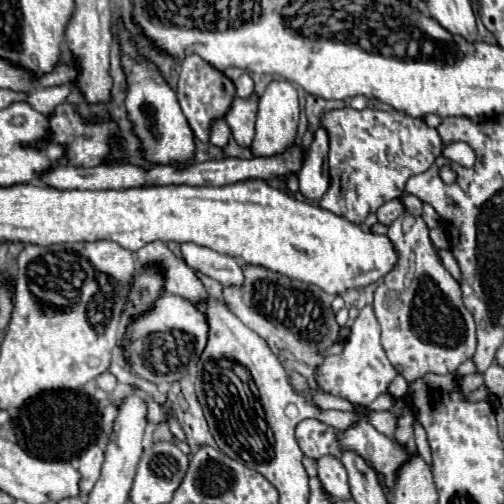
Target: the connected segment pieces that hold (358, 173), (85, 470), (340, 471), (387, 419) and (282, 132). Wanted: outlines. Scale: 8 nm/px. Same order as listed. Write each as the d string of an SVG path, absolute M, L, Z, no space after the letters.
M346 106L342 110L326 112L320 122L330 134L330 152L328 152L330 188L326 196L320 200L320 206L356 224L362 224L368 212L376 212L386 200L400 198L404 194L406 180L418 172L426 172L434 164L436 156L440 156L444 150L444 142L436 128L430 128L424 122L424 118L412 118L398 110L390 110L390 112L372 110L372 108L354 110Z
M96 444L78 458L78 470L82 474L82 498L88 496L88 492L94 488L96 480L100 478L102 464L104 464L104 450Z
M334 456L318 458L318 480L326 488L326 492L332 494L334 498L338 498L338 500L350 498L346 468L342 466L342 462L338 458L334 458Z
M372 412L368 414L368 422L382 434L392 436L394 434L394 424L396 424L396 416L392 412Z
M272 80L258 100L258 118L256 118L256 136L252 142L252 154L274 156L274 152L282 152L282 148L288 148L296 140L298 116L300 106L294 84L288 80Z

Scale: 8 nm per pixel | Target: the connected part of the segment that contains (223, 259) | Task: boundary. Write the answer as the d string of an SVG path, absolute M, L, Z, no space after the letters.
M184 242L180 244L182 258L190 268L194 268L200 274L206 274L220 284L242 284L242 268L240 262L234 260L232 256L214 252L210 248Z

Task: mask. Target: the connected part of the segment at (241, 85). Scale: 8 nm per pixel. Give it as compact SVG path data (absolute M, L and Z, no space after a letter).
M242 74L236 82L236 96L238 98L250 98L254 94L254 80L248 76L248 74Z

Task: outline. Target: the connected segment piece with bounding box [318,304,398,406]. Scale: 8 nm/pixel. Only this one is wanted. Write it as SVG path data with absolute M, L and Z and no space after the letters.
M368 304L360 310L360 316L352 322L352 332L344 344L344 352L340 356L326 358L322 362L322 368L318 370L318 382L320 388L324 388L330 394L338 394L348 398L350 402L356 402L360 406L370 404L380 394L388 390L388 384L398 376L390 360L386 358L386 352L380 344L380 324L374 316L374 308Z

